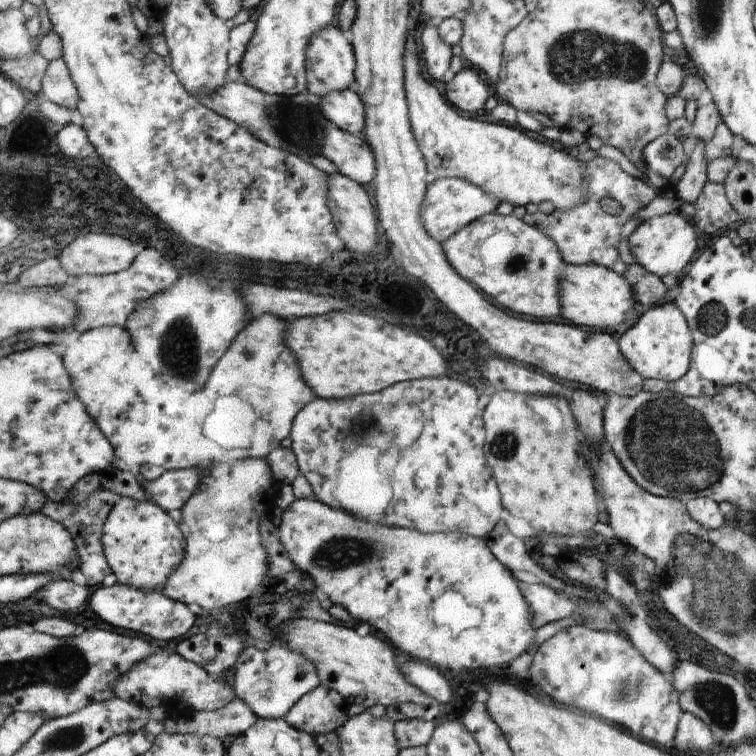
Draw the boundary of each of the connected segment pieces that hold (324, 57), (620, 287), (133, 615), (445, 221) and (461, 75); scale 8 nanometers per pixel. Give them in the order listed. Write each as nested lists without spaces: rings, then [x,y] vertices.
[[[336,25],[325,26],[317,30],[309,40],[305,50],[307,58],[307,88],[316,96],[324,96],[332,91],[344,91],[355,81],[356,56],[350,42],[344,38],[342,30]]]
[[[569,265],[561,283],[563,317],[576,327],[608,330],[627,321],[637,319],[637,297],[631,282],[614,270],[601,265]]]
[[[118,582],[95,591],[90,598],[90,606],[112,626],[134,630],[138,634],[150,636],[151,640],[164,640],[164,642],[178,640],[184,632],[190,630],[190,626],[196,620],[183,602],[173,601],[171,597],[164,596],[160,591],[144,592]]]
[[[456,177],[436,179],[430,182],[422,210],[422,222],[428,234],[431,234],[441,244],[461,229],[482,218],[483,215],[496,212],[499,200],[485,193],[479,186],[470,181]]]
[[[463,68],[446,82],[448,100],[462,112],[478,112],[490,95],[489,84],[477,68]]]

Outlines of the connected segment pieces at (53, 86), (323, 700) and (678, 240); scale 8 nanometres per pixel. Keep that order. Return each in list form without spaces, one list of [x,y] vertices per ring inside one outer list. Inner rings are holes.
[[[65,58],[51,61],[44,79],[41,95],[48,101],[71,108],[79,108],[81,94]]]
[[[320,685],[308,692],[283,720],[313,735],[328,734],[347,723],[348,704],[338,692]]]
[[[666,213],[640,222],[629,236],[629,245],[636,263],[644,270],[662,279],[668,274],[678,276],[696,252],[696,234],[692,224],[680,214]]]

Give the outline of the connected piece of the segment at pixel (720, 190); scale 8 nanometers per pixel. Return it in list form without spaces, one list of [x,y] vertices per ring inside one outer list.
[[[706,181],[693,205],[692,220],[695,220],[696,228],[708,236],[718,234],[718,230],[724,230],[740,219],[726,198],[724,183]]]

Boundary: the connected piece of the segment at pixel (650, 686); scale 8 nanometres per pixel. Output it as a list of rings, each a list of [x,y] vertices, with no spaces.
[[[579,624],[554,634],[537,648],[528,672],[528,680],[532,680],[532,684],[538,686],[552,700],[568,704],[568,707],[580,708],[581,712],[588,712],[604,721],[611,721],[612,724],[620,724],[632,736],[652,740],[652,744],[660,744],[662,748],[672,748],[672,744],[675,744],[679,722],[685,714],[683,706],[680,705],[680,694],[676,692],[670,678],[649,664],[621,632],[590,629]]]

